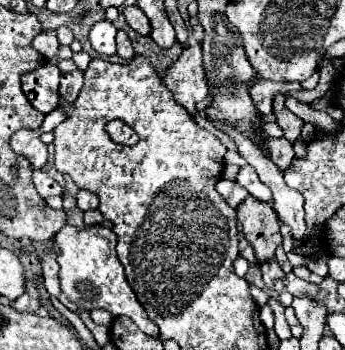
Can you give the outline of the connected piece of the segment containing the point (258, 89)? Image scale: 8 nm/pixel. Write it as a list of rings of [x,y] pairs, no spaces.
[[[253,78],[253,82],[249,82],[247,86],[249,86],[253,106],[261,114],[271,114],[273,94],[277,94],[277,92],[289,94],[293,90],[301,90],[301,84],[297,84],[297,82],[269,82],[263,78]]]

